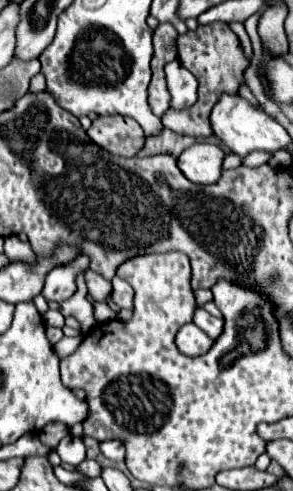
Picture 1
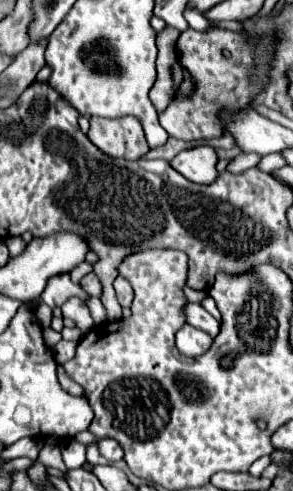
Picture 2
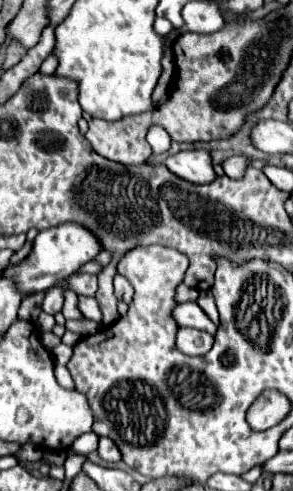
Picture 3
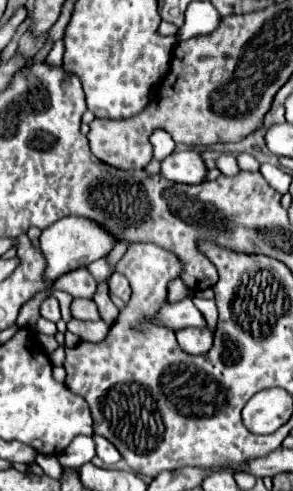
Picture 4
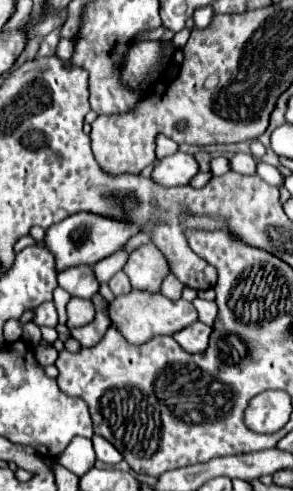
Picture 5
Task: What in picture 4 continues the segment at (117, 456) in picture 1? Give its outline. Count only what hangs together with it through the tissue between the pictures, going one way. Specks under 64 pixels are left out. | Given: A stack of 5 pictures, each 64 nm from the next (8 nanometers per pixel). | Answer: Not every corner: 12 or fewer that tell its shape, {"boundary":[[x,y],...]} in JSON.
{"boundary":[[92,436],[96,456],[106,464],[116,464],[122,456],[102,436]]}

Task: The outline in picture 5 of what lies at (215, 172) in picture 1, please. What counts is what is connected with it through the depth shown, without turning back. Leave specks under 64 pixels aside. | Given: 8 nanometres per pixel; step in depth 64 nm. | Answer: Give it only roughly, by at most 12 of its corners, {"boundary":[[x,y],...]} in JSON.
{"boundary":[[176,152],[152,170],[160,186],[182,186],[198,174],[190,154]]}

